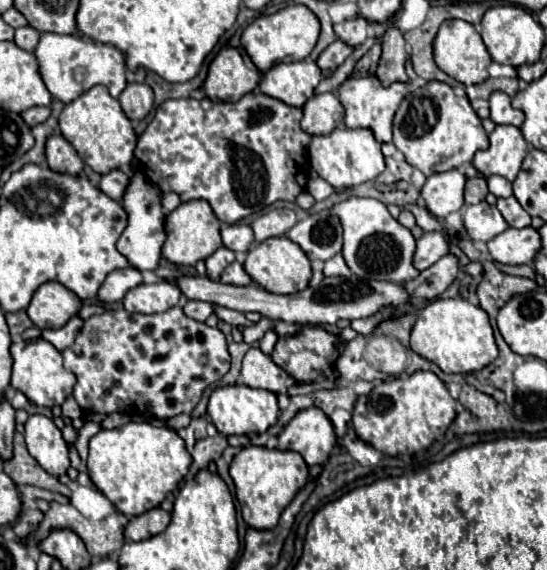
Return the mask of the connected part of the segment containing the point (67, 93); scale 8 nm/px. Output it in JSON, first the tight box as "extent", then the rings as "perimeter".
{"extent":[33,33,127,103],"perimeter":[[[41,33],[41,41],[33,53],[41,65],[41,75],[47,89],[61,103],[71,103],[85,91],[89,91],[93,85],[105,85],[111,97],[119,97],[127,85],[125,55],[113,45],[95,43],[91,39],[75,35]]]}

